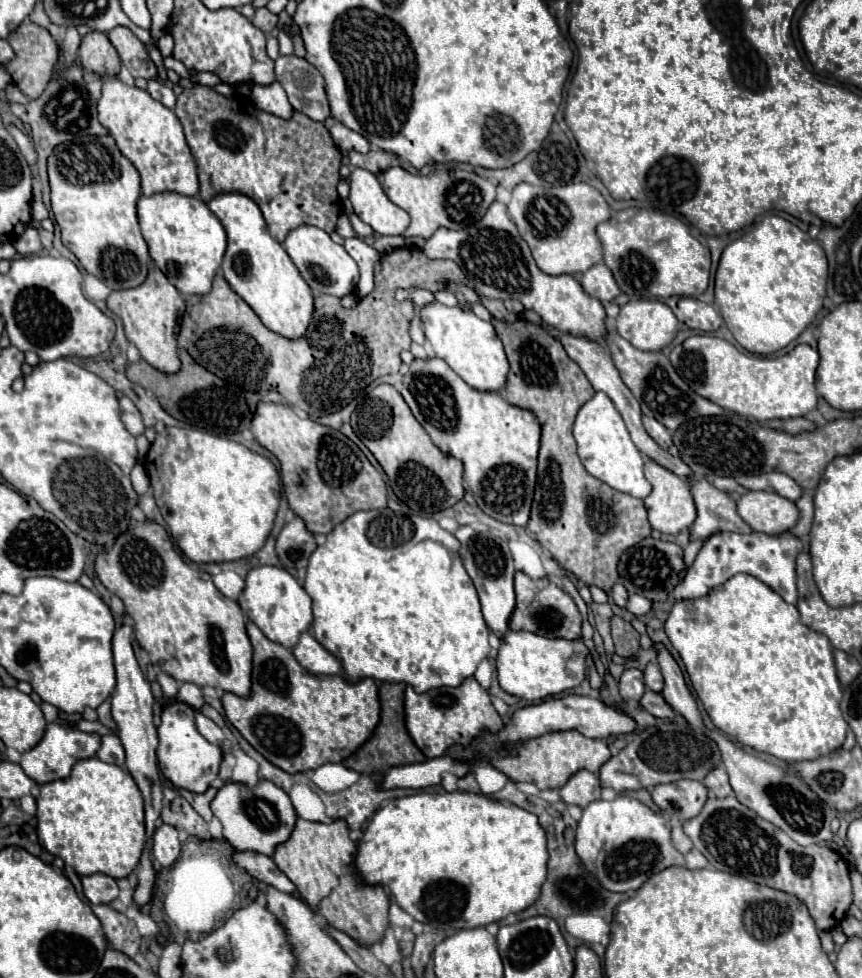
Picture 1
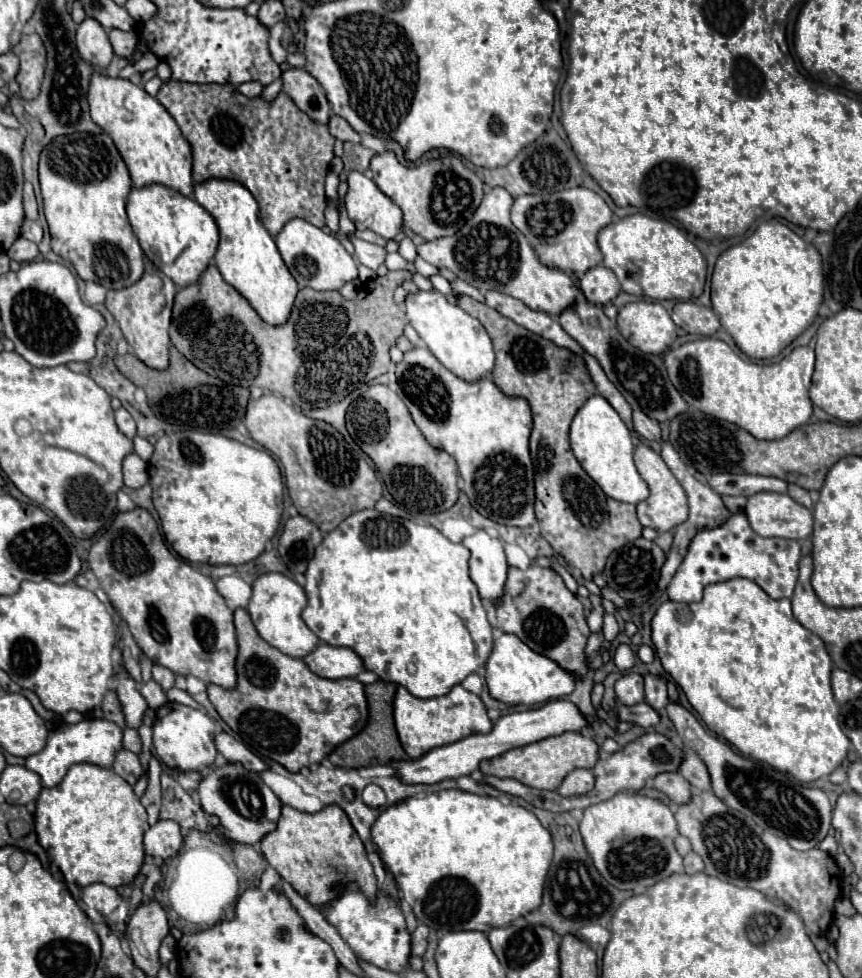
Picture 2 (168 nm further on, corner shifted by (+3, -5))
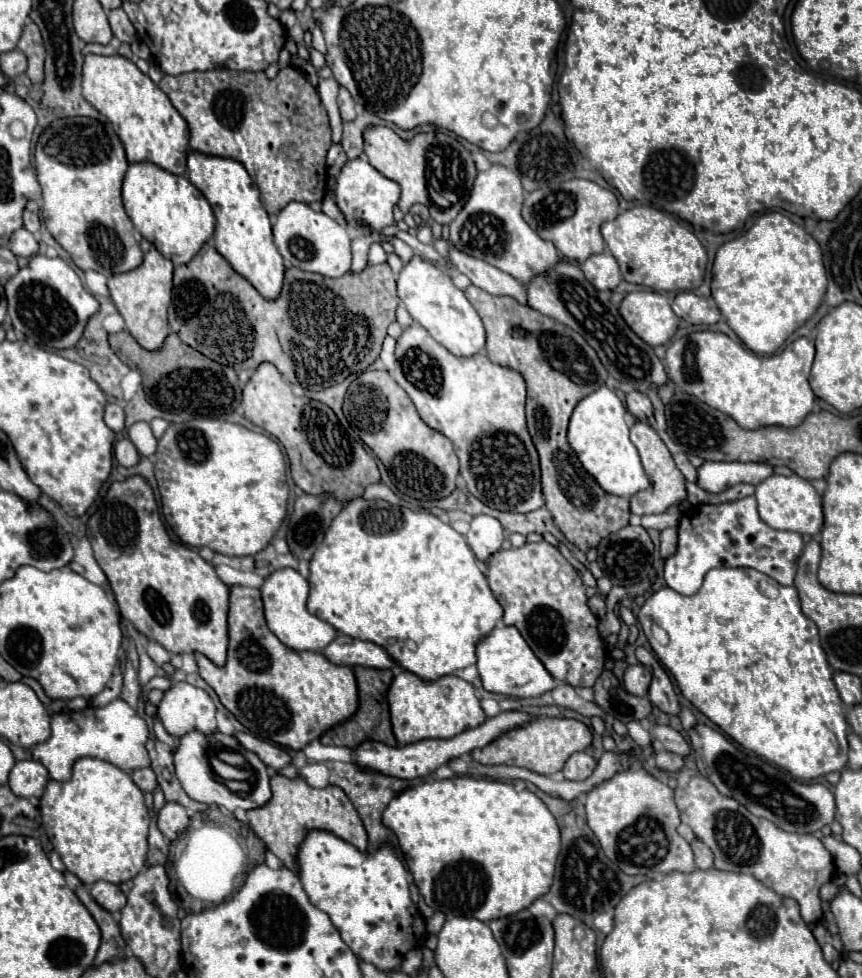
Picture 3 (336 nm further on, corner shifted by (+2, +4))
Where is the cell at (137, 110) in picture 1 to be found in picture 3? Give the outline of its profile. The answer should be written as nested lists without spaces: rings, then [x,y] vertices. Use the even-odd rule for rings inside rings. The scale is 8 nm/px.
[[[87,54],[83,64],[83,96],[111,120],[129,162],[153,162],[171,174],[185,174],[189,146],[187,122],[175,110],[167,94],[163,94],[129,58],[121,54]]]

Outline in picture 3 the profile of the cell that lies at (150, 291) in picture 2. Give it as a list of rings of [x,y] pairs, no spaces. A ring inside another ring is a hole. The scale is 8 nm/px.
[[[141,240],[143,248],[143,262],[141,266],[133,268],[131,272],[115,274],[109,278],[107,286],[111,290],[111,300],[115,302],[119,314],[125,320],[125,328],[131,332],[131,336],[147,350],[159,350],[169,334],[169,324],[167,324],[167,308],[171,306],[173,300],[173,272],[174,266],[171,260],[163,258],[157,248]]]

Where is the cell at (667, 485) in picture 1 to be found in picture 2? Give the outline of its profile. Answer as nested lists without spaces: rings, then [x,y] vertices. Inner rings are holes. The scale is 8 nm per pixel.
[[[638,443],[636,451],[634,451],[634,463],[638,467],[638,473],[642,475],[642,479],[648,483],[650,487],[650,497],[646,501],[638,503],[638,519],[644,527],[652,527],[658,533],[666,533],[672,531],[674,527],[678,527],[682,521],[686,521],[688,517],[688,501],[686,501],[686,493],[682,493],[682,485],[678,485],[676,477],[670,473],[668,465],[662,461],[662,457],[658,453],[654,453],[646,443]]]

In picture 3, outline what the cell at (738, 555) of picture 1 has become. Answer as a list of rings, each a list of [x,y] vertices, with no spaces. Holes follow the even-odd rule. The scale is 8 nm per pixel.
[[[753,496],[723,502],[723,504],[699,504],[681,514],[679,520],[679,544],[677,552],[665,560],[665,582],[679,594],[695,594],[701,588],[703,576],[711,568],[755,568],[783,586],[791,586],[797,570],[797,560],[803,552],[803,538],[797,532],[783,532],[767,526],[757,512],[757,500]]]

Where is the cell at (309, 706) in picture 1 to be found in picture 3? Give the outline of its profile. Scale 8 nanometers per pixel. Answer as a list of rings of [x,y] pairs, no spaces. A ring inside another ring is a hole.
[[[235,586],[229,594],[229,648],[225,666],[215,666],[207,656],[195,654],[199,676],[217,692],[221,704],[257,738],[269,740],[291,750],[301,750],[311,740],[317,740],[325,730],[341,724],[359,706],[357,682],[349,666],[331,664],[321,652],[297,652],[279,642],[279,638],[267,628],[263,616],[263,602],[259,588]]]

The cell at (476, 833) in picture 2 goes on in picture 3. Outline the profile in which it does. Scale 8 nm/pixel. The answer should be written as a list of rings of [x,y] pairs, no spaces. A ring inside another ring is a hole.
[[[473,776],[423,782],[403,790],[389,802],[383,812],[383,824],[397,834],[407,866],[425,902],[447,918],[471,916],[483,922],[503,918],[529,908],[551,888],[555,860],[561,848],[557,820],[537,794],[531,790],[517,792],[511,782]]]

